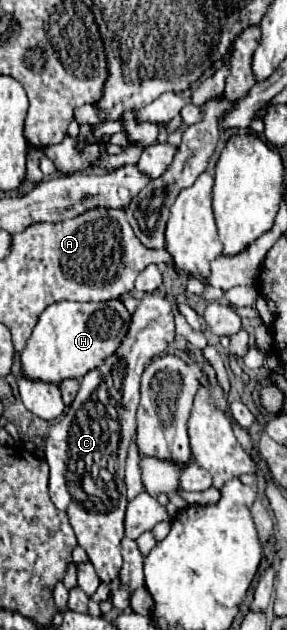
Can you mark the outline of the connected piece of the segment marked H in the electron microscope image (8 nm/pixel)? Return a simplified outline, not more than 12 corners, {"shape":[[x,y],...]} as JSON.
{"shape":[[119,299],[49,305],[21,353],[29,379],[81,379],[125,339]]}

